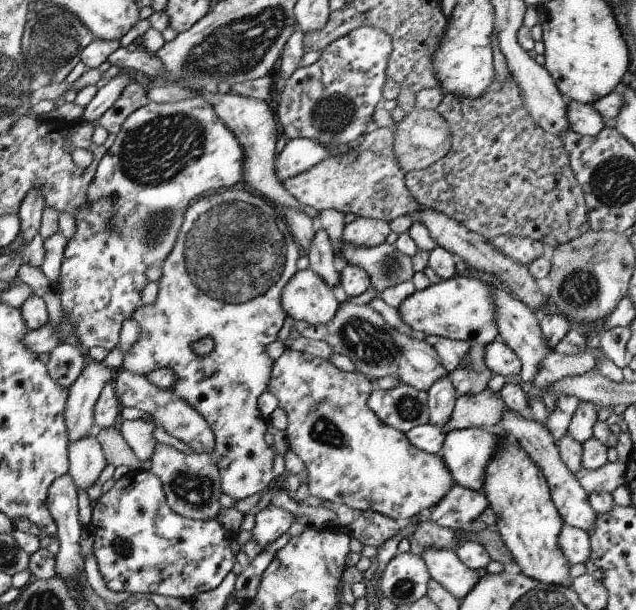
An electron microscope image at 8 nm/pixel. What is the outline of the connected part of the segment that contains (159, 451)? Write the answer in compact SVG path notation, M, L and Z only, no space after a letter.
M157 442L151 456L151 469L157 478L162 480L163 490L166 491L167 503L174 512L183 518L192 520L216 520L222 508L220 498L222 494L221 476L217 462L206 453L184 454L169 444Z

